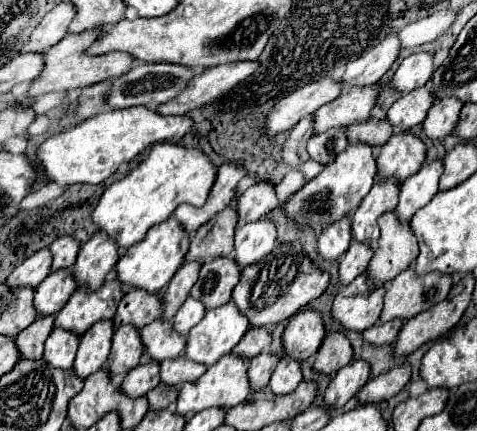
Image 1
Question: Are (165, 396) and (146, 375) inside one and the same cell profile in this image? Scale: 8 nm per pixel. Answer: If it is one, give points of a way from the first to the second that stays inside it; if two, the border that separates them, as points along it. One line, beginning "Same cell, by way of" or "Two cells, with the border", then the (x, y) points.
Two cells, with the border (146, 397), (149, 394), (149, 391), (155, 389), (157, 385), (160, 385), (160, 383)

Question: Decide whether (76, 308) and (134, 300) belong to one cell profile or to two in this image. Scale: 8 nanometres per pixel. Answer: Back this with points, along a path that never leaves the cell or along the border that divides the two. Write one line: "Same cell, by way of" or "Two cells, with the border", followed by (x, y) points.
Two cells, with the border (112, 320), (112, 318), (115, 316), (117, 307), (119, 306), (121, 299), (123, 298), (124, 291)

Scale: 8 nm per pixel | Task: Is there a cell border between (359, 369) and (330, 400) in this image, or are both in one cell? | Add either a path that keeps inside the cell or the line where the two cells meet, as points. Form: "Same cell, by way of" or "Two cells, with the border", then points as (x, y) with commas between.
Same cell, by way of (332, 390)

